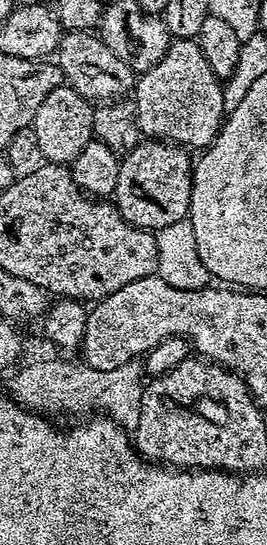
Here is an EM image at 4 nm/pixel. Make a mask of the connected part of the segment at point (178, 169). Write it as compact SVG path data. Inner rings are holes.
M144 139L123 154L114 204L124 219L139 229L157 231L187 218L192 194L193 158L187 148L163 139Z

